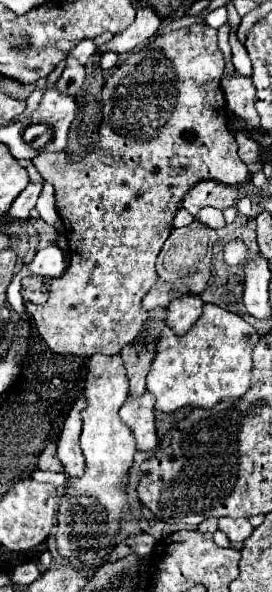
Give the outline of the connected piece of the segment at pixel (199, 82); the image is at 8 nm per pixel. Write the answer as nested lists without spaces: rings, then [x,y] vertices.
[[[192,24],[192,26],[182,28],[182,30],[172,30],[172,32],[166,32],[162,38],[156,36],[156,40],[152,40],[146,50],[128,54],[128,58],[106,80],[106,84],[102,88],[102,120],[100,120],[100,126],[98,126],[100,138],[98,138],[96,148],[90,154],[86,154],[82,160],[76,160],[76,162],[66,152],[52,152],[52,154],[40,152],[32,160],[32,164],[36,166],[40,176],[44,178],[44,182],[50,182],[54,186],[56,208],[58,208],[58,214],[62,218],[64,232],[66,232],[66,238],[68,238],[68,244],[70,244],[70,264],[60,278],[52,280],[48,302],[42,304],[42,306],[36,306],[32,302],[26,304],[28,314],[34,318],[40,336],[44,338],[44,342],[50,346],[52,352],[56,352],[56,354],[78,354],[78,356],[92,356],[96,352],[118,354],[126,344],[130,344],[138,336],[138,332],[142,330],[142,324],[148,318],[148,312],[142,310],[142,298],[148,294],[148,290],[158,280],[156,266],[154,266],[156,256],[160,254],[162,244],[166,242],[166,238],[174,230],[172,220],[174,220],[174,216],[180,208],[184,194],[194,184],[198,184],[202,180],[216,180],[216,182],[222,182],[222,184],[228,184],[228,186],[236,186],[236,184],[240,184],[248,178],[248,168],[238,158],[236,140],[234,140],[232,132],[228,130],[228,108],[226,108],[226,98],[224,98],[222,88],[220,88],[222,68],[224,68],[224,56],[218,48],[218,42],[216,42],[216,30],[206,26],[206,24]]]

